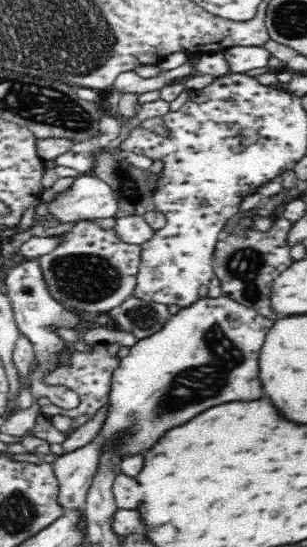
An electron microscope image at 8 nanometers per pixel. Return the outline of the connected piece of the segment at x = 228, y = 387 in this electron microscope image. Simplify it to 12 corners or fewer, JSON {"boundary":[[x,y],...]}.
{"boundary":[[201,296],[138,340],[103,427],[53,455],[63,509],[85,509],[112,449],[151,451],[201,411],[263,397],[274,320]]}

